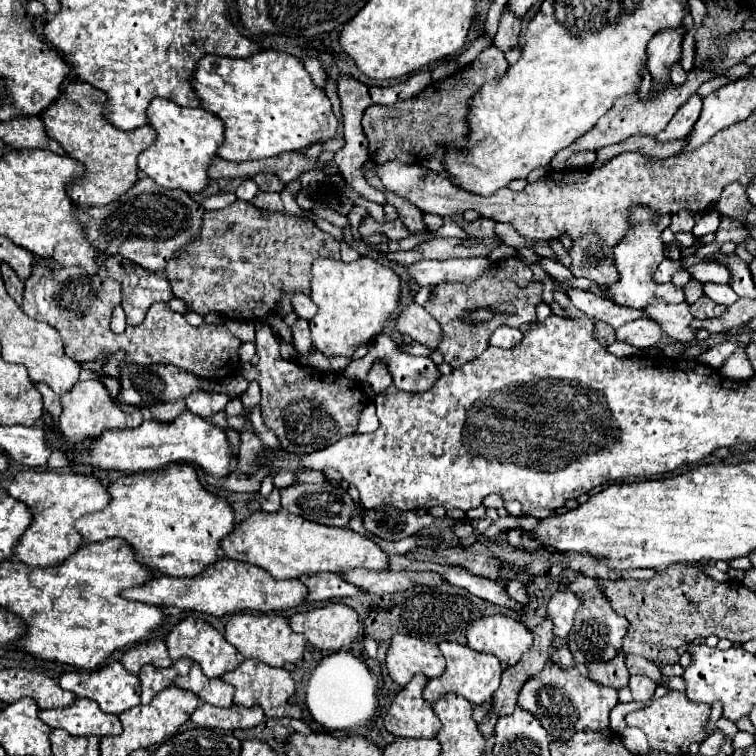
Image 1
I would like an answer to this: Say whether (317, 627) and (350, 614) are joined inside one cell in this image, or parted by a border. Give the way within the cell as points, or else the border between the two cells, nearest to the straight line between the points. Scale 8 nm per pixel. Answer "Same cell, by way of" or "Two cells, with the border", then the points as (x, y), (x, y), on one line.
Same cell, by way of (333, 623)

